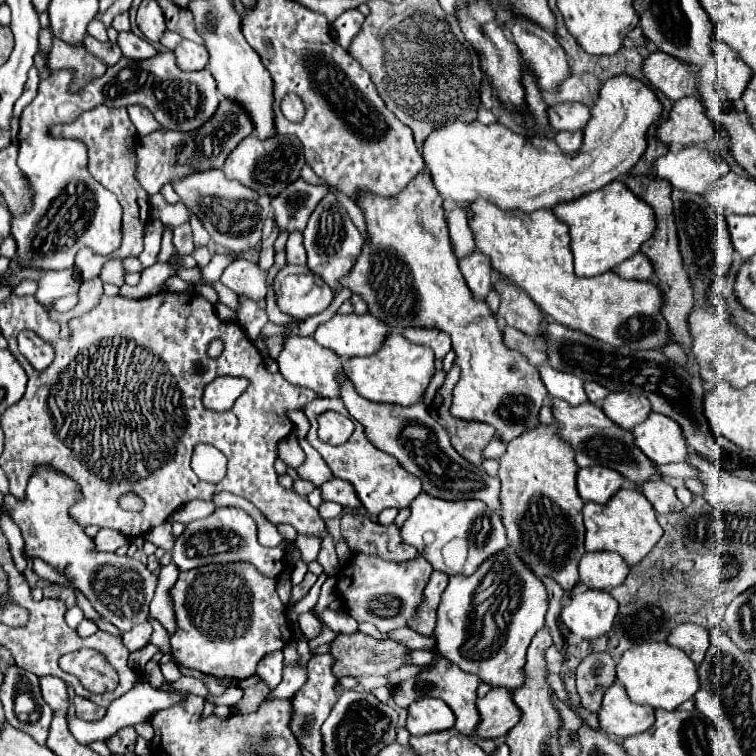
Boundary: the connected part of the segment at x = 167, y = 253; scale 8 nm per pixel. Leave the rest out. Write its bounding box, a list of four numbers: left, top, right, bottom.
[158,225,178,261]

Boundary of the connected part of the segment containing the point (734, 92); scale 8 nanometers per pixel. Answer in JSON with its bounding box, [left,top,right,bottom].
[712,43,752,99]

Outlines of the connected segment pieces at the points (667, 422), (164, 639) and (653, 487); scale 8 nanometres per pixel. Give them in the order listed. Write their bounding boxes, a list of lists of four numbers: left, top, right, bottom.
[[632,413,688,463],[150,619,170,653],[642,481,684,515]]

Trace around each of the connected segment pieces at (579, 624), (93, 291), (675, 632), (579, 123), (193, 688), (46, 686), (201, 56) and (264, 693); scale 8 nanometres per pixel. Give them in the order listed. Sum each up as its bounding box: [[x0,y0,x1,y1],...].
[[562,589,618,639],[52,277,102,325],[668,623,708,665],[548,103,590,131],[172,677,210,697],[40,677,70,713],[174,39,208,71],[234,681,268,713]]

